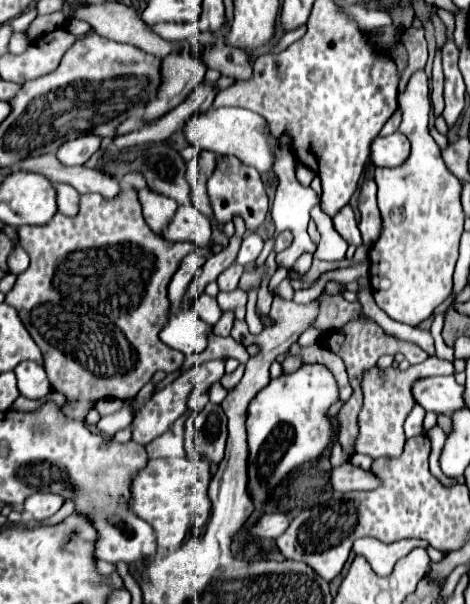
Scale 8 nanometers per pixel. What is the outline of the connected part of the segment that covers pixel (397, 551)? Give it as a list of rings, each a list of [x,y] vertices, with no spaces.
[[[364,537],[364,539],[358,539],[352,547],[352,551],[356,555],[364,555],[368,559],[368,563],[372,567],[376,567],[376,573],[380,577],[388,575],[394,567],[394,563],[408,555],[412,549],[416,547],[428,547],[428,541],[422,541],[422,539],[402,539],[402,541],[396,541],[396,543],[382,543],[378,539],[372,539],[372,537]]]

